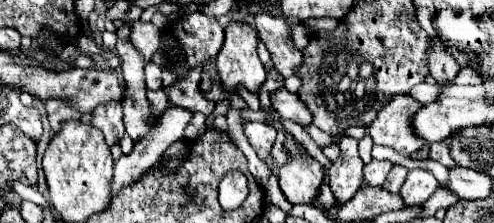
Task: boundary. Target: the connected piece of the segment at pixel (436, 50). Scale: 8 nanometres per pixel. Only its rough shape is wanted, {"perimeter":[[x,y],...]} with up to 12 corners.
{"perimeter":[[436,37],[428,47],[430,75],[438,85],[460,71],[446,45]]}

